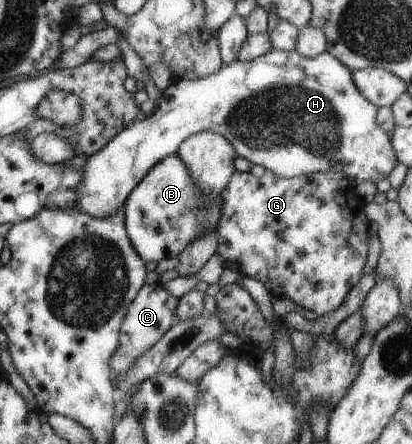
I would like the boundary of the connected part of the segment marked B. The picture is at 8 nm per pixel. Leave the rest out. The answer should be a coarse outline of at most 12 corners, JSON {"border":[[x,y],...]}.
{"border":[[176,153],[123,201],[125,233],[145,263],[215,230],[220,197],[195,189]]}

